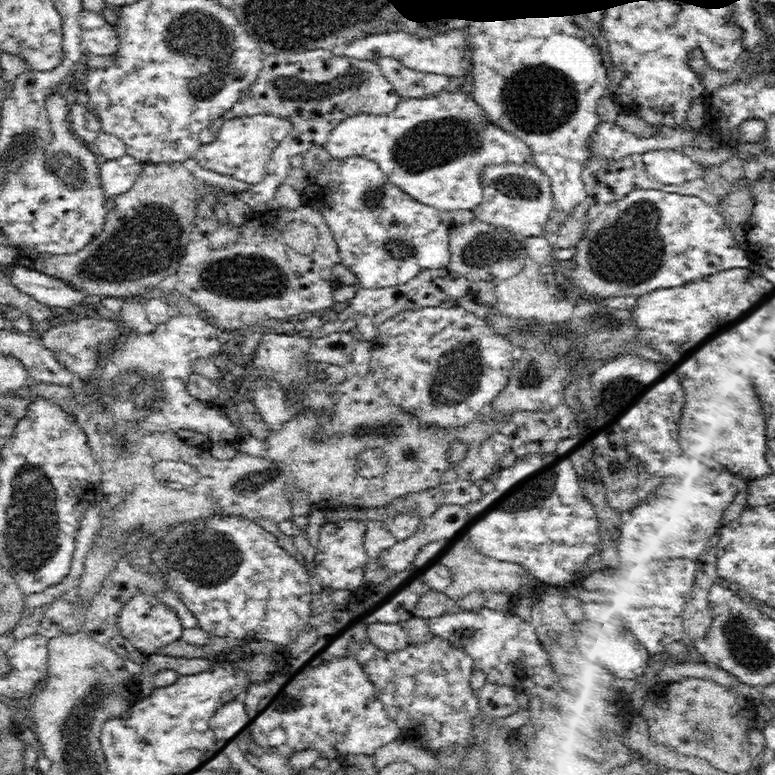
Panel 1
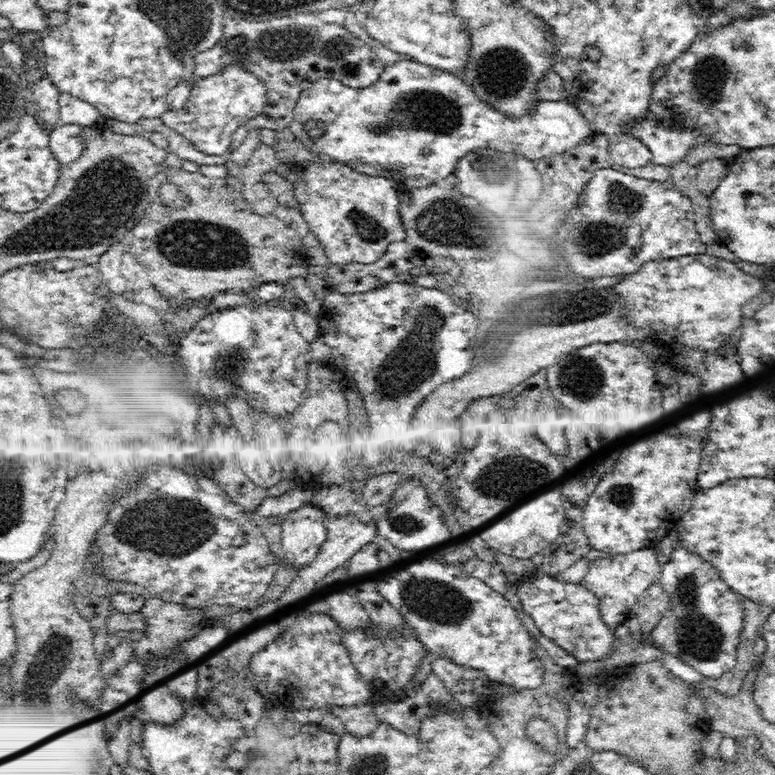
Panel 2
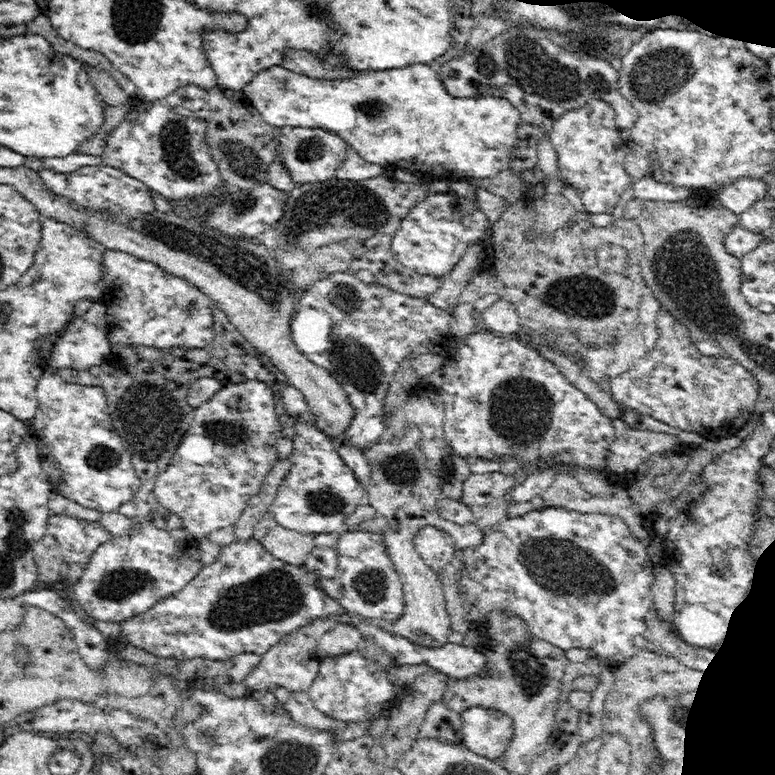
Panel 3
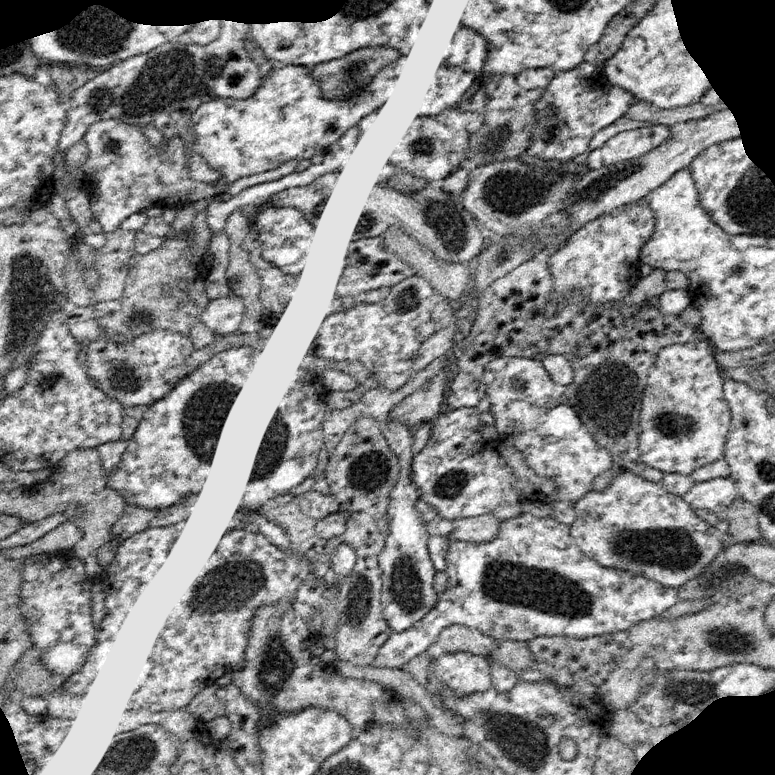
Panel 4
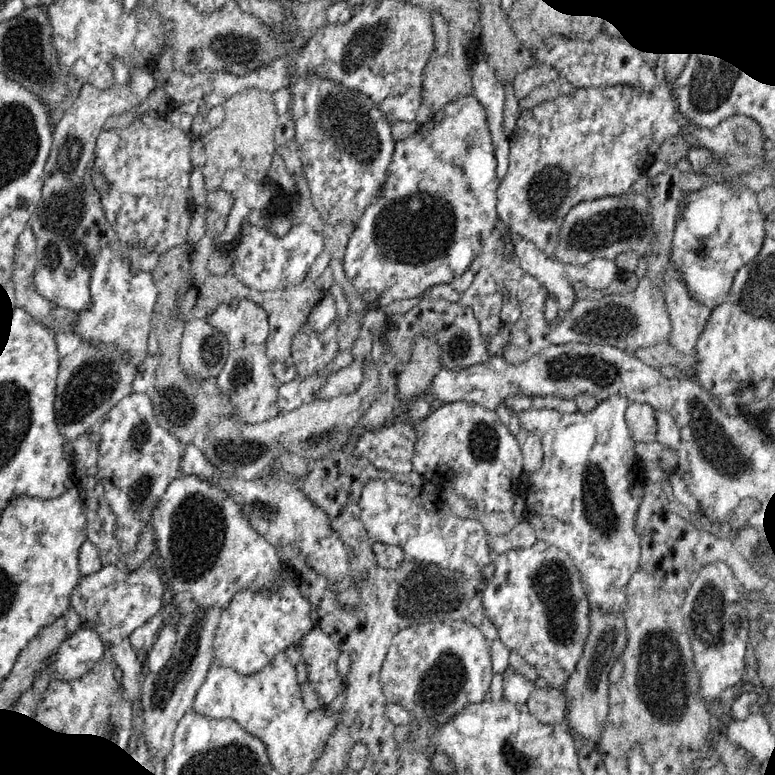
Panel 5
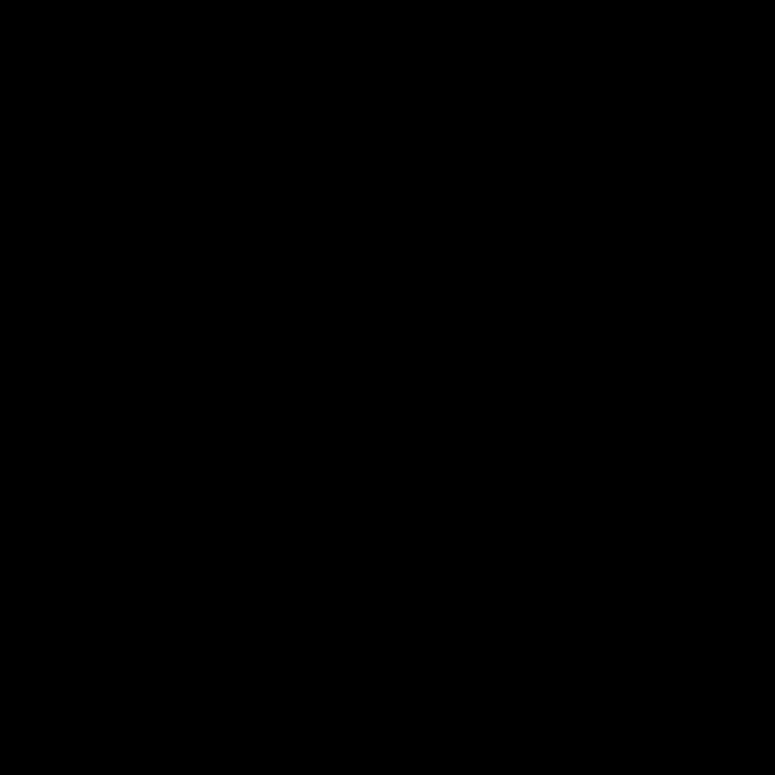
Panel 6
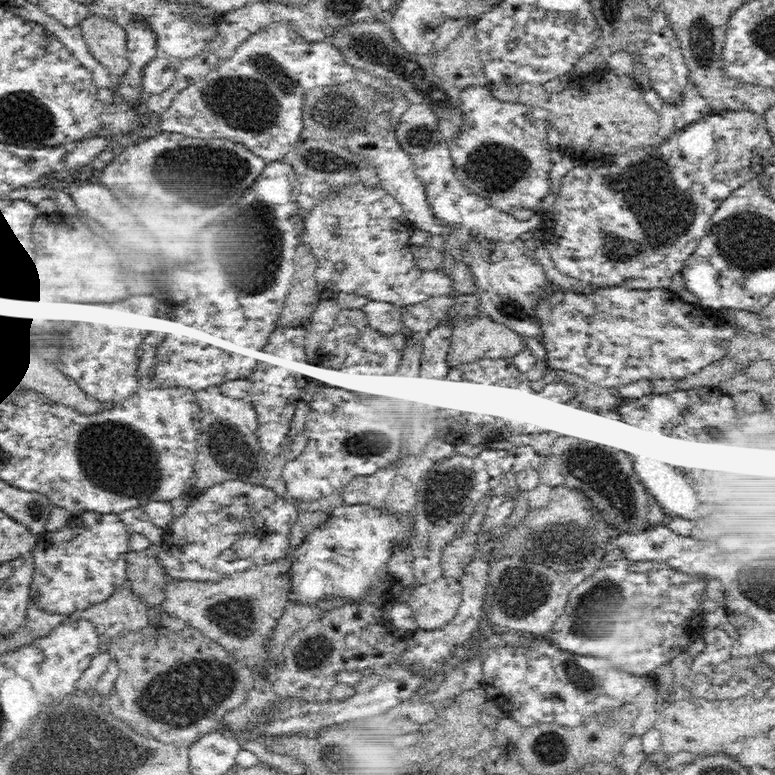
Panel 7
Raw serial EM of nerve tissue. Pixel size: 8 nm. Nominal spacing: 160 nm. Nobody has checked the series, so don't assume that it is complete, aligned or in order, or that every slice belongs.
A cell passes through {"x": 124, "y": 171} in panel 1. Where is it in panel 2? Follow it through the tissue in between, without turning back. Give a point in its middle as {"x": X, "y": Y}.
{"x": 65, "y": 141}

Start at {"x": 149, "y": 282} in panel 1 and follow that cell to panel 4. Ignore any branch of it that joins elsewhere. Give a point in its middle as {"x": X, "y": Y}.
{"x": 22, "y": 263}

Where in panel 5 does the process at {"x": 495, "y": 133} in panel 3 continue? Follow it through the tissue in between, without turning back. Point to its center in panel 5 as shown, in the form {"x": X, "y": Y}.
{"x": 122, "y": 303}

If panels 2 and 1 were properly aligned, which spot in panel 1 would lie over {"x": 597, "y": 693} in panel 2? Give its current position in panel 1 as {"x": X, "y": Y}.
{"x": 639, "y": 707}

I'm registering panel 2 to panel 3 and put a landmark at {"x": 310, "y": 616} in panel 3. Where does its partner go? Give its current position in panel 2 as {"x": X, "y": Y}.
{"x": 381, "y": 602}

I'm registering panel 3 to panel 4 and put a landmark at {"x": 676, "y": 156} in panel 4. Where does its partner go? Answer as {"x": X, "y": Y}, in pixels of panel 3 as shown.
{"x": 51, "y": 200}

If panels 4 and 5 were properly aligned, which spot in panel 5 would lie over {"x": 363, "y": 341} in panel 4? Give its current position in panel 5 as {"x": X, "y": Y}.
{"x": 328, "y": 354}

